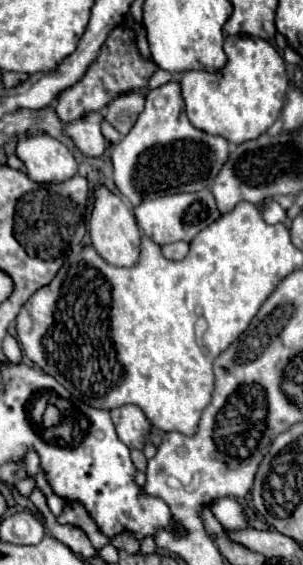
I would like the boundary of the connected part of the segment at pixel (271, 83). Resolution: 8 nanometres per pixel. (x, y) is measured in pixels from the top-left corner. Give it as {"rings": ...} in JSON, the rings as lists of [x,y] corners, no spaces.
{"rings":[[[227,36],[227,64],[217,72],[191,70],[181,78],[185,112],[191,124],[209,134],[227,138],[231,144],[243,144],[259,138],[279,116],[287,100],[287,72],[279,52],[261,38]]]}

